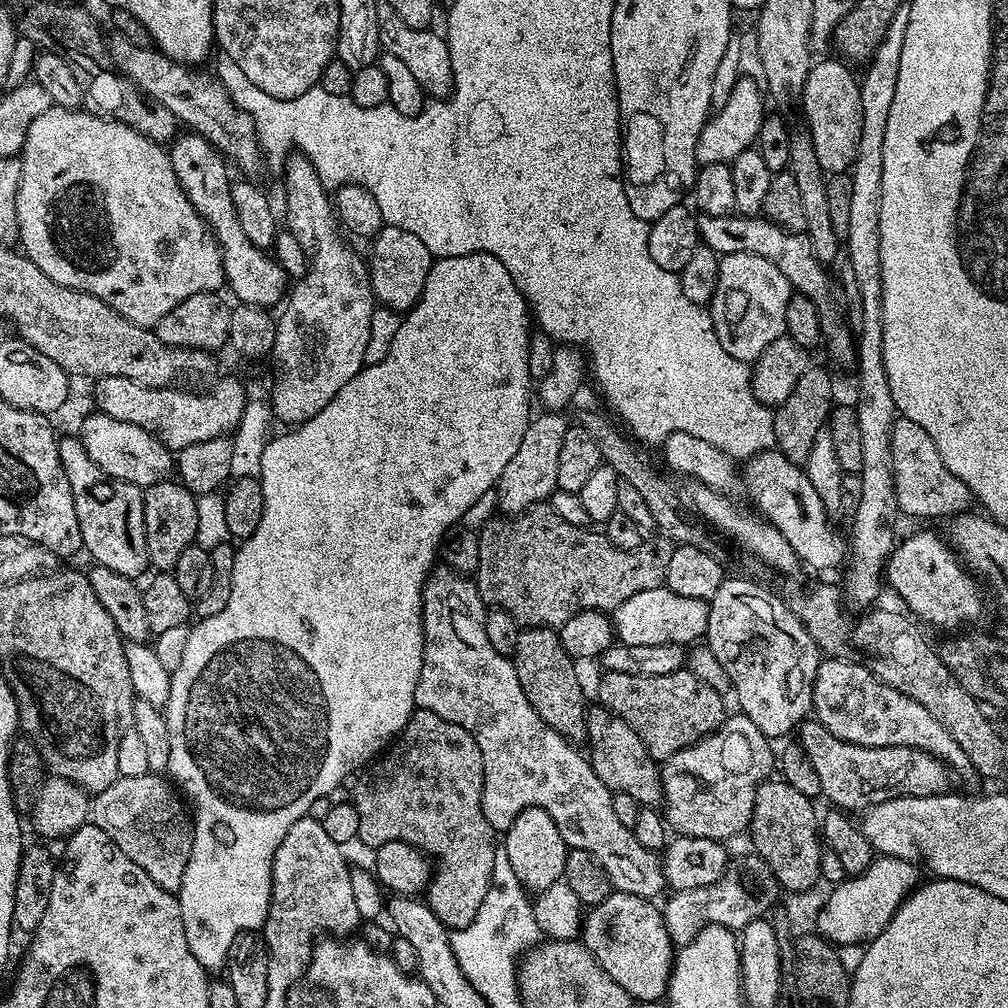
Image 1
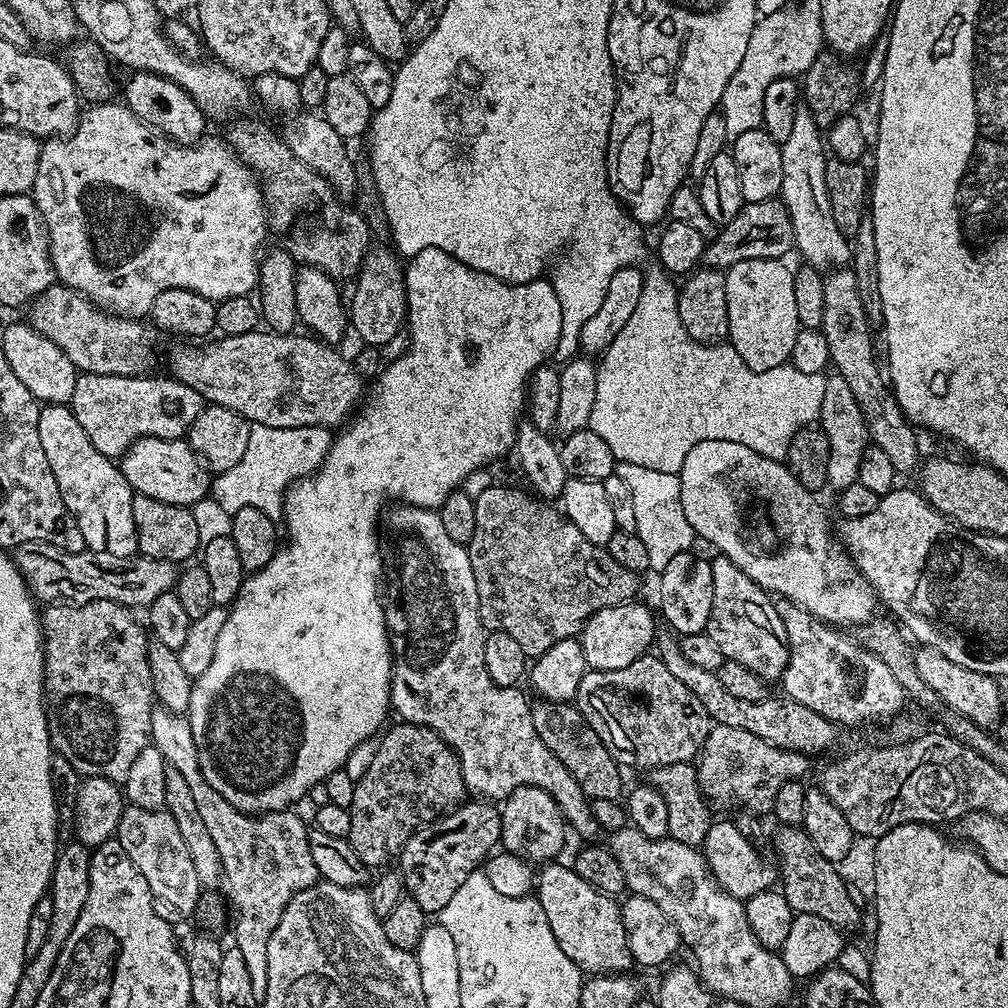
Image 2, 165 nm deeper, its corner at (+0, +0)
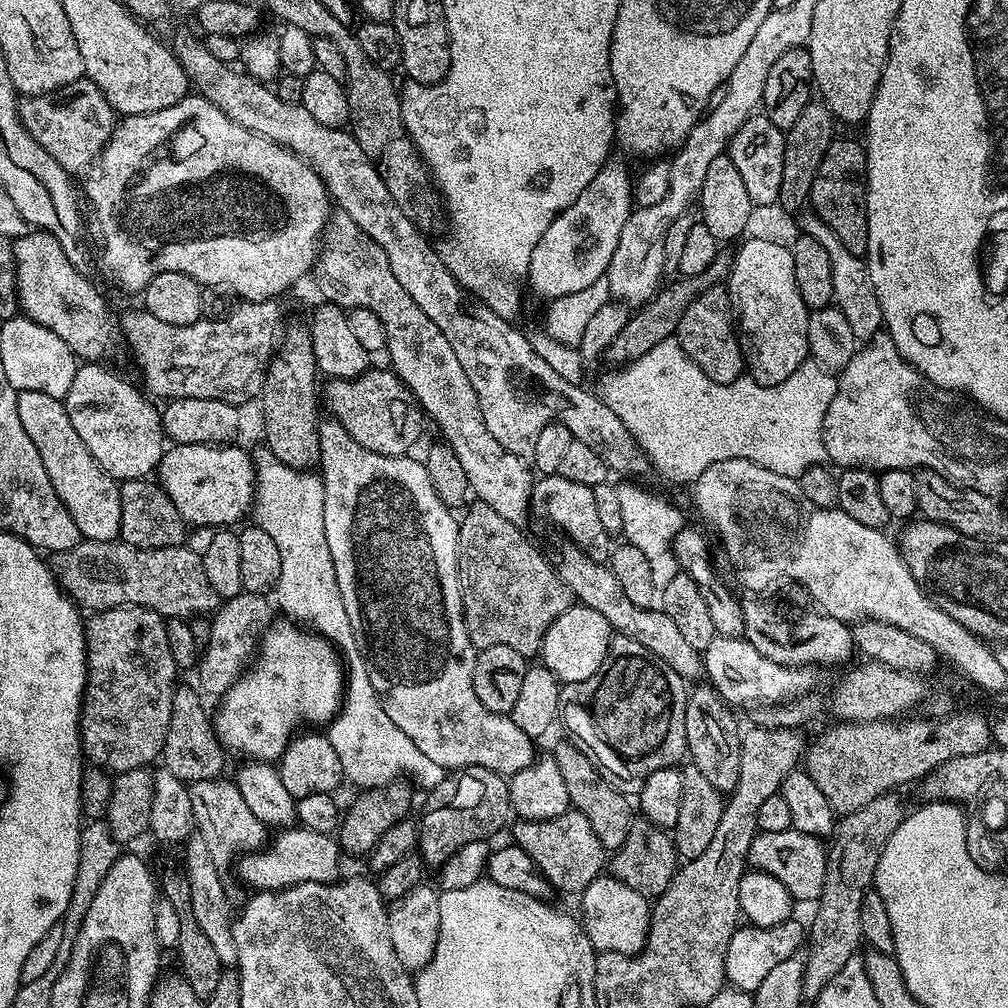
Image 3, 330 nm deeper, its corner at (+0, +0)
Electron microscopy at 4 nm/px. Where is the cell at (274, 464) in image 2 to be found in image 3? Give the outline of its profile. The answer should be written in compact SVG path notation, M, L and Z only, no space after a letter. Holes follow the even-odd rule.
M261 450L255 453L256 465L256 499L252 501L251 515L256 515L255 527L266 530L274 543L278 545L278 554L282 554L282 570L278 574L278 582L274 589L274 600L282 611L288 614L287 619L311 630L315 635L323 636L338 649L342 657L343 667L346 669L346 683L344 685L344 699L340 711L331 724L327 725L326 735L331 746L334 746L339 761L342 762L344 779L350 785L357 784L357 789L386 788L397 781L405 772L413 776L424 790L438 787L444 780L446 769L438 766L438 762L430 762L394 722L390 722L390 714L380 701L380 695L374 690L374 682L370 682L370 674L366 670L366 662L358 650L358 642L354 638L354 630L350 630L350 618L346 618L346 609L342 606L342 594L338 594L338 582L334 578L334 562L330 562L330 546L326 546L326 526L324 525L324 481L319 475L310 470L291 468L270 451Z

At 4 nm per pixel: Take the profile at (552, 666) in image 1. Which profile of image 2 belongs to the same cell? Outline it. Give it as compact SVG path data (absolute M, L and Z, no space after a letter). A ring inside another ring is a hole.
M537 699L532 704L532 721L534 730L538 730L538 738L546 742L546 746L574 774L574 778L582 790L593 801L616 800L625 791L624 780L620 777L622 771L617 757L602 742L602 738L586 722L584 715L576 709L575 703L558 700Z

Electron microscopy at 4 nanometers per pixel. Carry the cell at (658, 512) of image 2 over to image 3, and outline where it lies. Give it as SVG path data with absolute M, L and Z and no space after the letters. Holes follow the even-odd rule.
M626 480L626 483L619 483L618 502L621 503L622 511L622 536L623 539L642 551L646 560L650 563L651 578L658 592L662 592L670 584L680 571L676 556L672 552L672 544L685 527L684 520L678 507L662 496L658 496L636 484L636 482Z

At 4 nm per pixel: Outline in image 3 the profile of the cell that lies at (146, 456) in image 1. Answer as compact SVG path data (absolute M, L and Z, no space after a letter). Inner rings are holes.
M172 444L165 451L160 459L158 483L170 502L174 502L174 510L178 510L185 525L220 530L225 526L239 525L239 520L249 515L252 501L256 499L256 465L253 457L247 454L243 447L219 444Z

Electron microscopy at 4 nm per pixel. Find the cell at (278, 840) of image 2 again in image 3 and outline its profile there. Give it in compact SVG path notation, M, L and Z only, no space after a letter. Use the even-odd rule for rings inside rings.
M224 779L203 780L190 788L196 819L195 831L202 838L202 842L206 842L210 858L214 858L216 867L221 870L227 869L227 864L231 865L241 854L263 848L270 836L269 829L262 822L258 822L253 811L246 806L235 782Z

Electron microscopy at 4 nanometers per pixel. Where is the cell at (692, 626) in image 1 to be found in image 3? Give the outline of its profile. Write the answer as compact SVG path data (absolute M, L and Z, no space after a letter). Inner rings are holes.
M573 603L562 615L557 618L546 630L546 634L540 640L538 653L543 667L549 668L561 685L586 682L602 666L602 662L608 653L608 642L614 633L612 627L598 614L598 610L590 610L585 604Z

